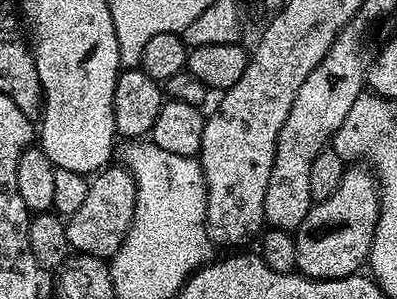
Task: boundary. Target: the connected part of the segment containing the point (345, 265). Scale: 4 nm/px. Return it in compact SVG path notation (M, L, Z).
M362 166L347 167L340 186L336 186L336 194L310 207L308 218L293 233L297 271L309 280L339 280L355 275L361 269L358 267L370 259L379 214L378 182L373 171Z

